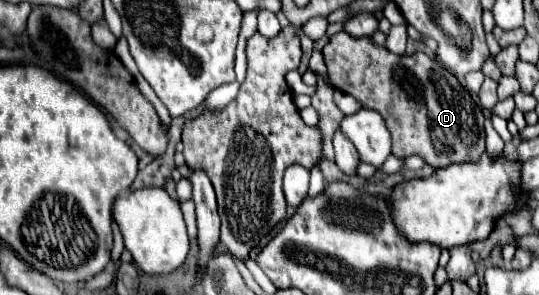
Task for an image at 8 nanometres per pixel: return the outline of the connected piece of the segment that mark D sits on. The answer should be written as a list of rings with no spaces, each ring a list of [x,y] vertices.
[[[336,33],[330,43],[322,49],[324,63],[328,69],[328,81],[334,89],[352,95],[364,109],[374,109],[386,121],[386,127],[392,133],[392,153],[396,157],[420,155],[434,169],[448,167],[454,163],[478,161],[486,151],[486,135],[484,135],[484,115],[482,109],[470,99],[470,93],[458,83],[458,79],[446,71],[436,59],[430,59],[426,53],[408,55],[392,55],[384,47],[374,45],[368,37],[354,39],[348,33]]]

